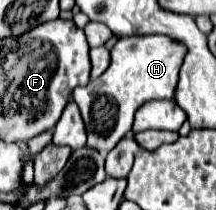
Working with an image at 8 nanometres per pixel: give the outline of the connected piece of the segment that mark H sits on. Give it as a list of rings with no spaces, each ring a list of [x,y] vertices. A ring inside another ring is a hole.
[[[166,36],[118,38],[116,46],[110,50],[112,62],[108,70],[88,86],[74,90],[74,102],[78,104],[86,124],[86,146],[108,154],[132,130],[134,112],[144,102],[170,100],[178,84],[178,70],[184,54],[184,46]]]

